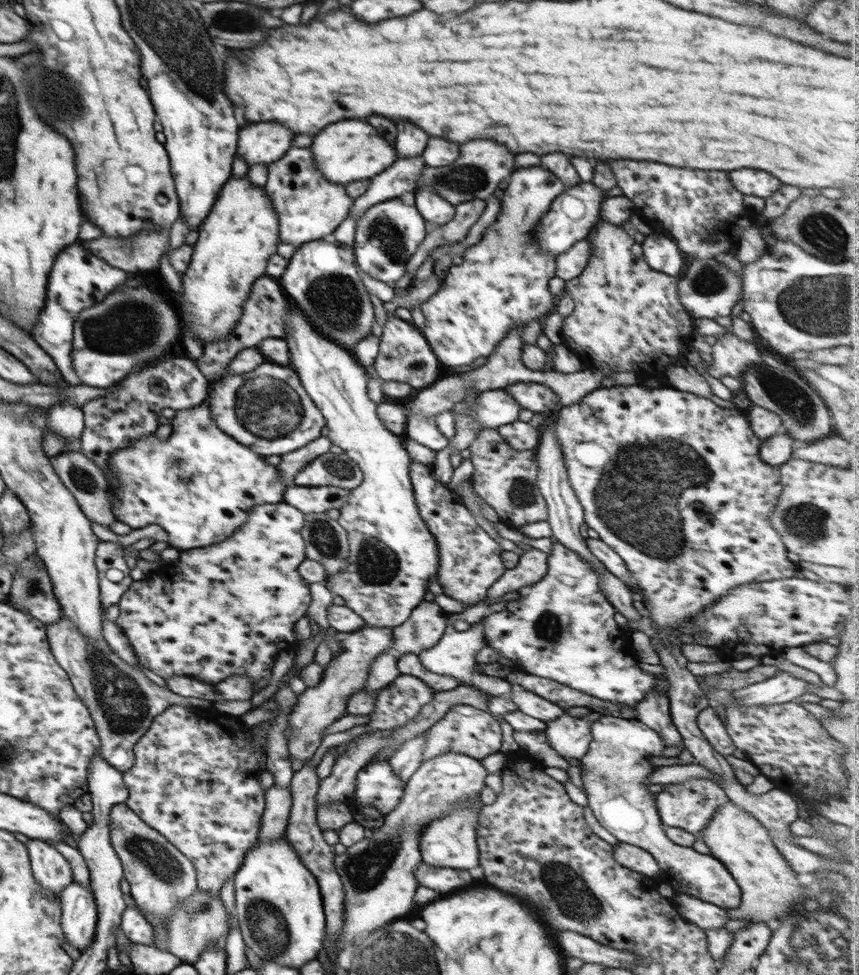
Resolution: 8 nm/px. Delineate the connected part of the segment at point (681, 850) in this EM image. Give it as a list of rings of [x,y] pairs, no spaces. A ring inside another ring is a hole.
[[[602,715],[598,720],[591,722],[591,735],[589,749],[580,759],[580,768],[583,770],[581,779],[586,789],[584,792],[587,794],[588,806],[596,820],[619,841],[647,850],[658,862],[662,879],[671,883],[675,894],[687,894],[723,909],[738,908],[741,903],[741,888],[726,866],[722,865],[716,857],[698,853],[692,847],[678,846],[666,836],[665,826],[655,805],[655,794],[646,789],[651,784],[649,782],[651,770],[658,768],[652,767],[650,759],[666,758],[662,755],[662,750],[666,747],[665,742],[658,736],[657,731],[636,718],[625,719]]]

